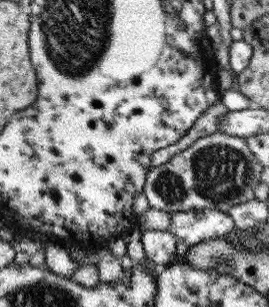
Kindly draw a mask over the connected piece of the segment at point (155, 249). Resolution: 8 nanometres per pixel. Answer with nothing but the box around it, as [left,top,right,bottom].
[140,230,176,269]

